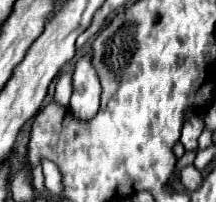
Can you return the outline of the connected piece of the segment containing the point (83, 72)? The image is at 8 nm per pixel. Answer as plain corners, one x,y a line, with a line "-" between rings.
87,55
79,59
75,65
73,95
71,95
69,109
79,121
91,121
99,111
99,95
101,95
101,85

